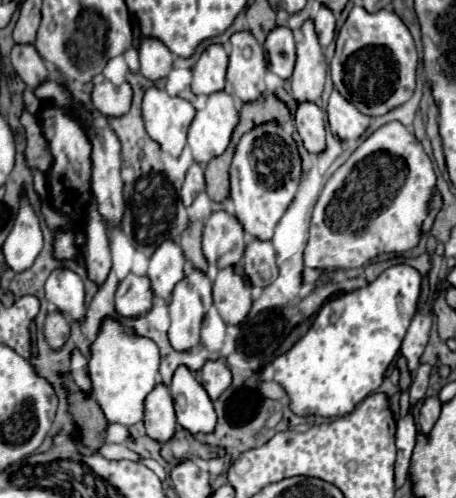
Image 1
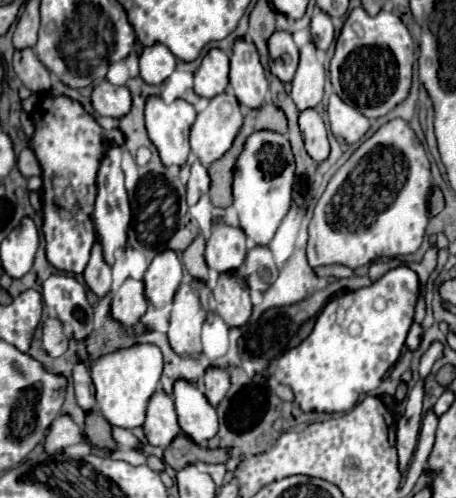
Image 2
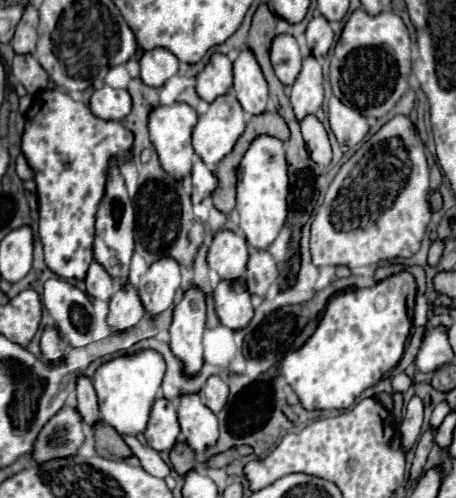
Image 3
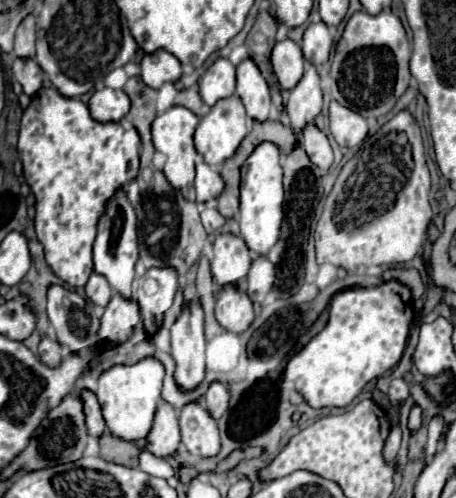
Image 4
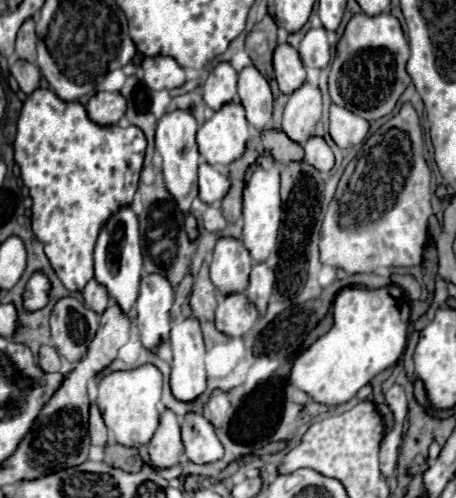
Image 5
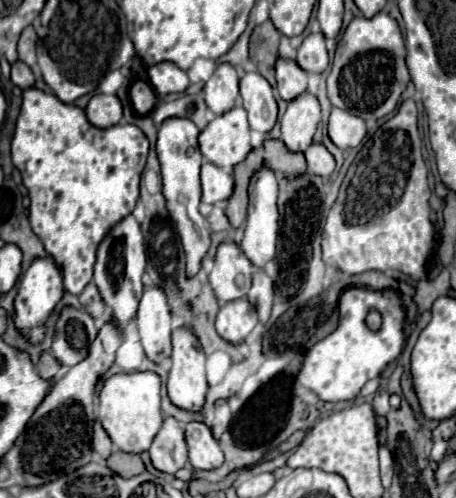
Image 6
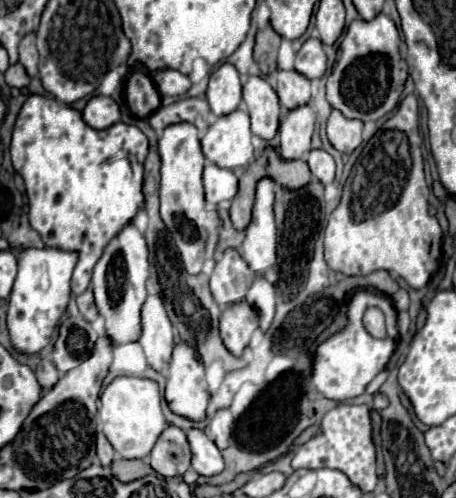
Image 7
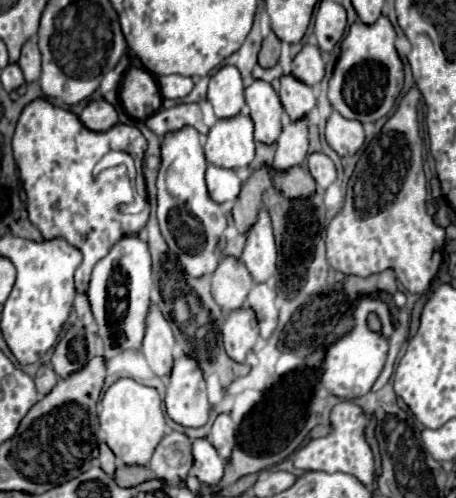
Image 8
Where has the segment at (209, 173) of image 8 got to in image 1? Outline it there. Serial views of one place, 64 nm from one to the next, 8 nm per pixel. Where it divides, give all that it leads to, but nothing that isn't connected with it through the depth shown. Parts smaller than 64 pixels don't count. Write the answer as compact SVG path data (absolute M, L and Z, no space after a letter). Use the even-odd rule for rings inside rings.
M194 162L188 172L186 172L186 178L184 178L184 184L182 184L182 190L180 190L180 198L182 198L182 204L184 206L190 206L196 198L198 192L204 190L204 172L202 168Z

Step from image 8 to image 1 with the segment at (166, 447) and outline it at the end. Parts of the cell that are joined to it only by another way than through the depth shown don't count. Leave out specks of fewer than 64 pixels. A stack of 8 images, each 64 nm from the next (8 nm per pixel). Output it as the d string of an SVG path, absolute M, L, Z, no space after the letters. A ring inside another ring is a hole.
M156 384L156 388L146 396L144 406L146 406L144 408L146 434L158 442L170 440L176 432L176 416L168 386Z

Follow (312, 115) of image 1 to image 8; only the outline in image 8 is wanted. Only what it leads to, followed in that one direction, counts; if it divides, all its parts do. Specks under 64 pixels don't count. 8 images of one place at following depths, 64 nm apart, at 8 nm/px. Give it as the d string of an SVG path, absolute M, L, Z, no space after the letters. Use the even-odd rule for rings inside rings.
M324 152L310 154L306 164L308 164L308 170L320 190L326 190L336 180L336 166Z

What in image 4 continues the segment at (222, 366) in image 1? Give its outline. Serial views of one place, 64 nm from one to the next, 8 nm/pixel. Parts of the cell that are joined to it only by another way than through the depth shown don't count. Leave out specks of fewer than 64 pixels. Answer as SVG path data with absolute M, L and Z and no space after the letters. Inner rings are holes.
M212 382L208 392L202 396L202 404L206 406L206 410L218 420L222 414L227 414L228 408L228 388L222 382Z

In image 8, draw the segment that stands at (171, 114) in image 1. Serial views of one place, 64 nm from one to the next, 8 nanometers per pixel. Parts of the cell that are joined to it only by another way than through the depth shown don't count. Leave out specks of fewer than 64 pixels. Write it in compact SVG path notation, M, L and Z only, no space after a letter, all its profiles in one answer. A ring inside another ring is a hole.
M192 126L168 132L162 138L162 166L158 170L158 222L168 248L178 254L182 268L190 276L202 276L216 270L222 256L222 230L226 216L222 208L210 200L204 180L206 158L200 134Z

